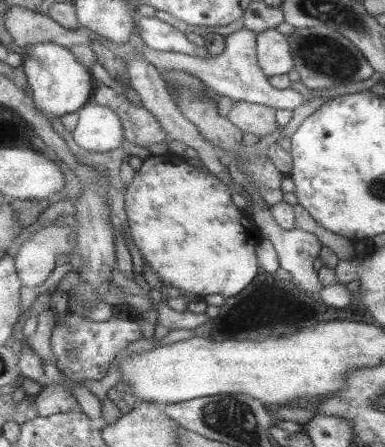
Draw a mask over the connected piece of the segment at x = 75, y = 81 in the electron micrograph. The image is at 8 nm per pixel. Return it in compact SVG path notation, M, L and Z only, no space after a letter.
M51 41L27 43L23 47L25 52L22 53L22 69L32 90L31 97L45 116L61 118L64 114L78 112L91 100L93 79L89 67L81 64L68 48Z

